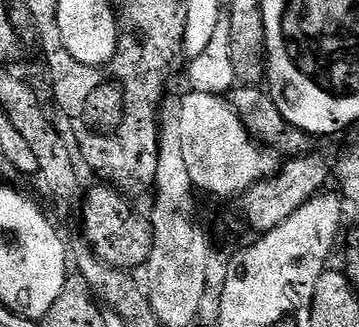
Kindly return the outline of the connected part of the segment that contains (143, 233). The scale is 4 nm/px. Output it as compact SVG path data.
M96 183L92 190L87 190L83 198L84 233L83 240L87 241L96 257L112 268L123 271L143 270L150 259L150 251L154 247L152 223L135 209L133 202L125 197L119 189L109 187L104 183Z

